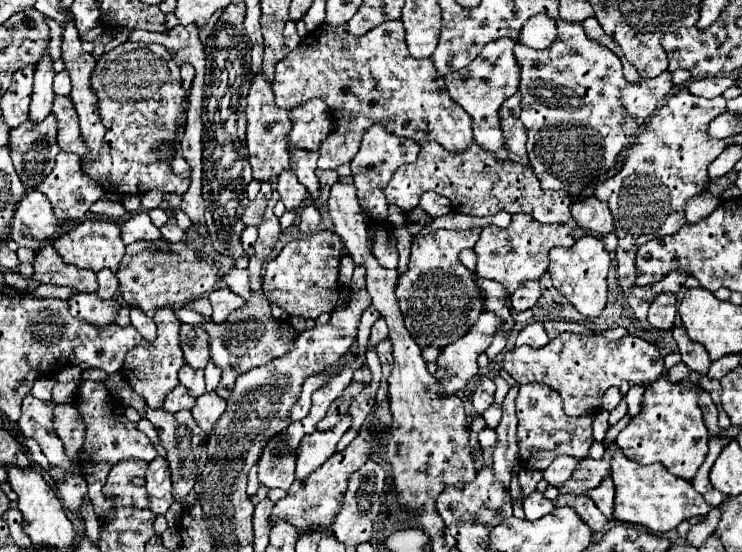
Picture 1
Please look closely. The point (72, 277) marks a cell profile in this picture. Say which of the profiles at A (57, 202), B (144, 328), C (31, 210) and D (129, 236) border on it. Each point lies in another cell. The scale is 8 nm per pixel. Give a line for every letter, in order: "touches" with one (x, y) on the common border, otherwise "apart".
A: apart
B: apart
C: touches (43, 244)
D: apart

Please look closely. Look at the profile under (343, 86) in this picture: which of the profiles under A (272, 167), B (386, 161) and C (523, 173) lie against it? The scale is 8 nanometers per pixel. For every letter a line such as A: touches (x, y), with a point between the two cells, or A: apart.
A: touches (274, 98)
B: touches (385, 131)
C: touches (445, 148)

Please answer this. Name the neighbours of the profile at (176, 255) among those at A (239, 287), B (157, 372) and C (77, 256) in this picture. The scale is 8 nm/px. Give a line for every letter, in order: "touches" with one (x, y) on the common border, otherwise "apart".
A: touches (227, 273)
B: touches (161, 308)
C: touches (121, 258)

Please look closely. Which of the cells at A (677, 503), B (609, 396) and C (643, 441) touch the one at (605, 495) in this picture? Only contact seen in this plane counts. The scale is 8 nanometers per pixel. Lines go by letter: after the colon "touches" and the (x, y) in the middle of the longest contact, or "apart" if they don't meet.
A: touches (614, 495)
B: apart
C: apart

